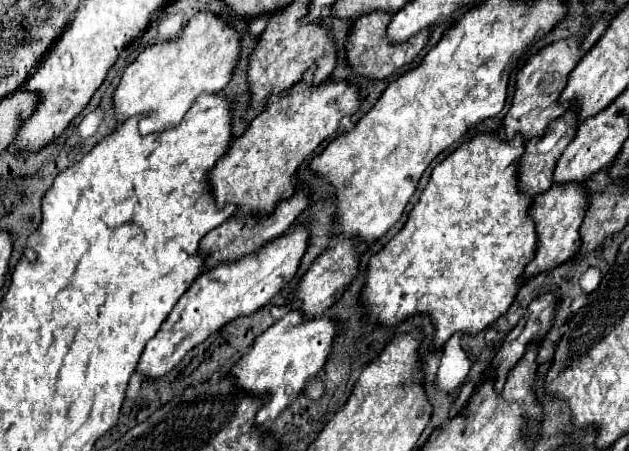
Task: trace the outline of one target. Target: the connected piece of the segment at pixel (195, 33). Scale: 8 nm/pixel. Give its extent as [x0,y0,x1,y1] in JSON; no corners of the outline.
[113,9,241,135]

